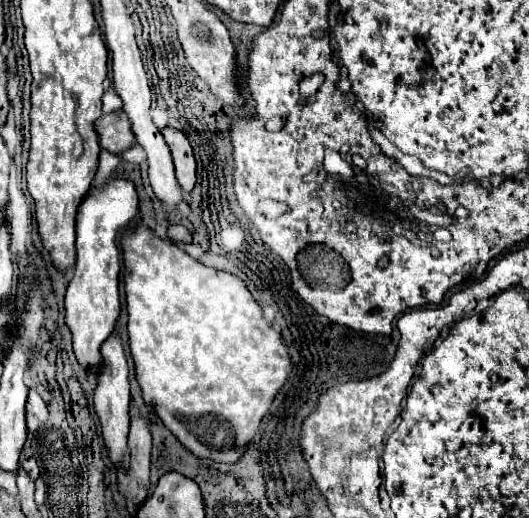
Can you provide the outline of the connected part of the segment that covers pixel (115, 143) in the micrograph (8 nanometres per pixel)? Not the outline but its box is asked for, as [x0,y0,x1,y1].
[97,110,135,154]

